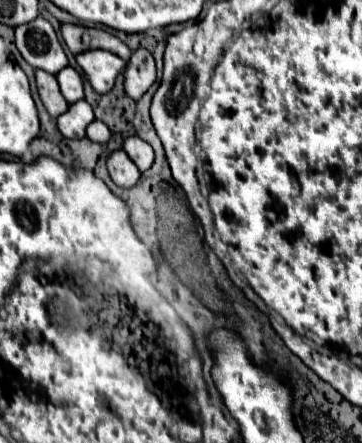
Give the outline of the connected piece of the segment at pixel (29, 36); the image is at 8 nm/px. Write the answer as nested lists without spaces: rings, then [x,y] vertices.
[[[44,17],[16,27],[16,47],[34,69],[56,75],[68,65],[64,49]]]

